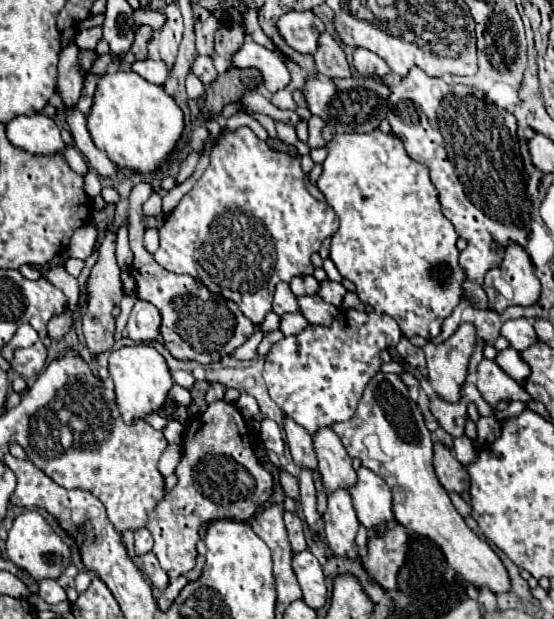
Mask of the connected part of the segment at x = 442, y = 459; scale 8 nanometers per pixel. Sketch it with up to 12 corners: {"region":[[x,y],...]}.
{"region":[[442,442],[434,444],[434,470],[448,492],[468,490],[464,466]]}

